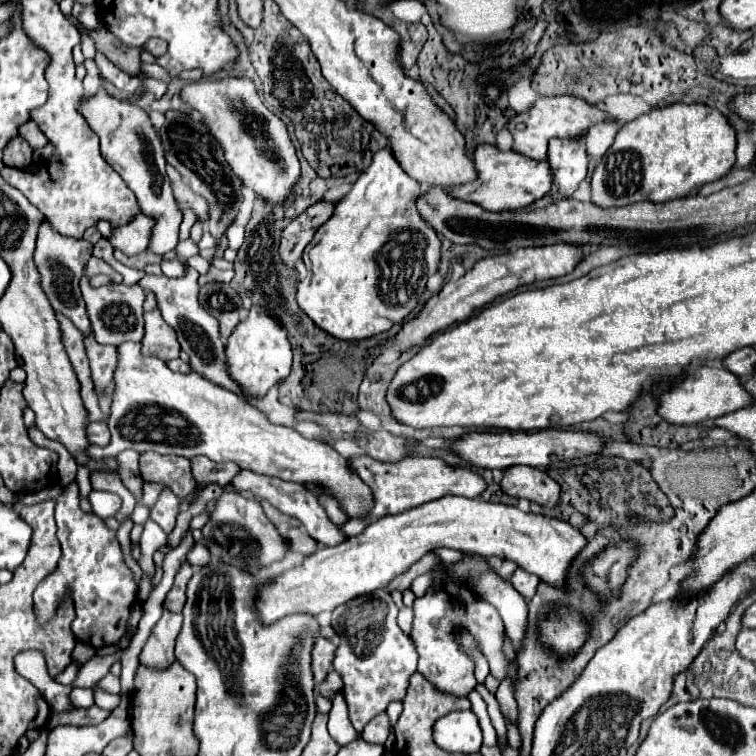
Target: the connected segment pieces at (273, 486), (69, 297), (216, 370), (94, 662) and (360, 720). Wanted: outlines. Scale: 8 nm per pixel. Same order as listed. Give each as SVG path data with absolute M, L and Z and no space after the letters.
M240 470L240 474L238 474L230 484L234 486L236 492L248 490L248 492L252 492L256 498L268 500L268 502L270 502L274 508L278 508L282 514L288 514L288 516L292 516L292 518L298 518L298 520L302 522L302 526L306 528L306 532L308 532L314 540L318 540L320 544L324 544L324 546L338 546L340 542L346 540L346 534L342 532L342 528L336 526L336 524L328 518L328 514L326 514L324 506L318 502L318 498L316 498L314 494L310 494L308 490L304 490L302 484L286 482L286 480L280 480L280 478L274 478L274 476L256 474L256 472L252 472L252 470Z
M46 218L42 220L40 230L38 230L36 250L34 250L34 264L40 272L40 286L46 294L46 298L50 300L52 308L56 312L60 312L62 316L70 318L70 322L82 332L84 338L88 338L92 334L92 326L90 326L90 318L86 312L82 292L80 292L80 278L82 278L84 264L88 262L90 256L92 256L92 246L86 240L66 238L64 234L56 232Z
M188 238L180 241L175 251L178 259L186 266L184 278L168 278L164 274L160 274L160 276L144 274L144 278L138 282L138 286L142 286L144 290L156 294L156 302L158 302L158 308L162 312L162 318L176 330L178 342L180 342L182 350L190 356L192 370L198 372L198 374L202 374L202 376L206 376L206 378L210 378L214 384L218 384L222 388L228 388L228 390L232 390L232 392L238 394L240 390L238 390L238 386L234 386L234 382L226 374L226 366L222 362L222 358L224 358L224 344L222 344L220 334L218 334L218 320L208 310L206 311L200 306L198 300L199 273L188 266L188 258L191 255L198 255L200 253L199 247L191 238Z
M110 654L110 656L92 656L92 658L80 668L74 686L82 686L82 688L94 686L100 678L106 676L106 672L110 672L110 666L112 666L114 662L116 662L114 654Z
M374 592L372 598L362 596L346 606L340 606L330 620L330 626L340 636L340 646L334 658L334 670L344 680L344 700L348 704L348 716L352 726L362 734L362 728L378 714L382 714L390 702L404 700L410 676L416 672L416 646L406 636L398 622L398 606L390 594Z

